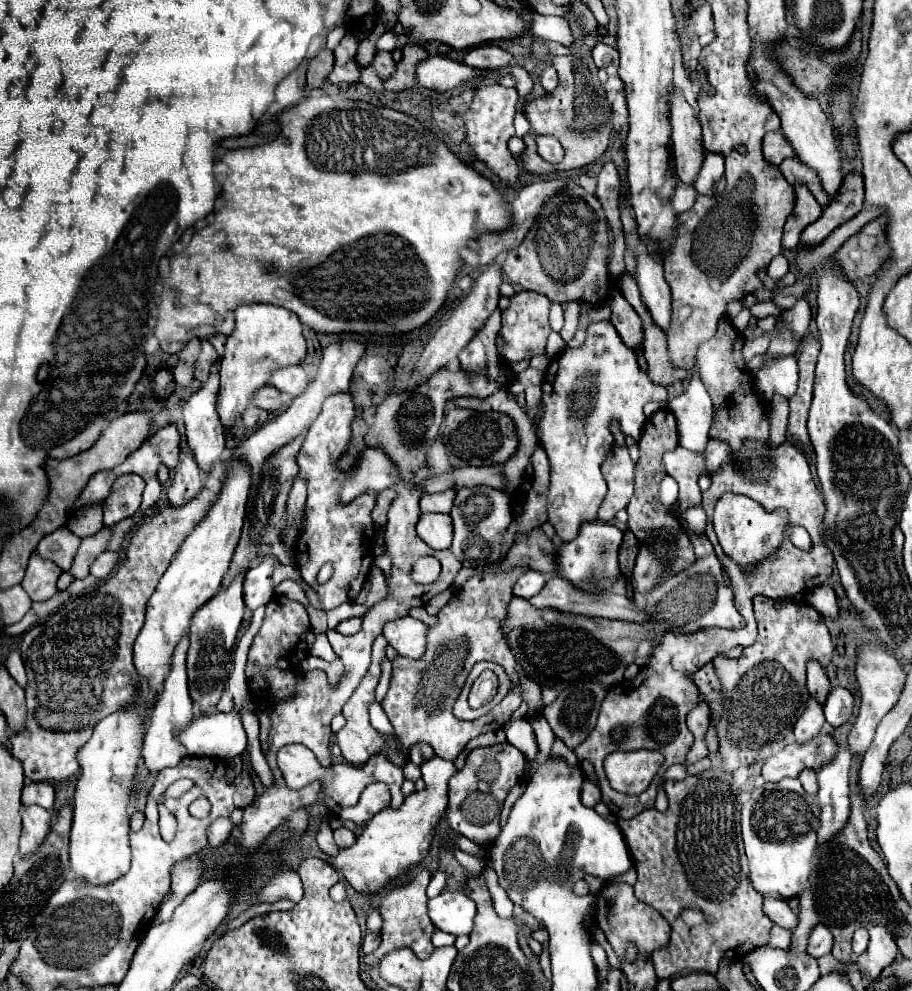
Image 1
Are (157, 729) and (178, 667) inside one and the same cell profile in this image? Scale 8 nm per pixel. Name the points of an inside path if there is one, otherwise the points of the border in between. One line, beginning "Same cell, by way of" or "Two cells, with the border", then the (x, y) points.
Same cell, by way of (168, 698)

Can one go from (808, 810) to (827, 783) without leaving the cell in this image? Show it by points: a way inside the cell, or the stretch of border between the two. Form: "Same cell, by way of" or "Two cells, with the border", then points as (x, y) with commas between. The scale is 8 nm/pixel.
Two cells, with the border (815, 796), (817, 798), (817, 803), (819, 804), (821, 810), (820, 827), (817, 831), (817, 841), (819, 842), (819, 845)

